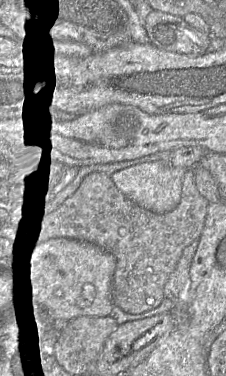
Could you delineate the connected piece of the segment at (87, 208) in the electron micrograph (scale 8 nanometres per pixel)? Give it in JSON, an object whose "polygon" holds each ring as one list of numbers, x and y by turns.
{"polygon":[[189,169,185,173,179,204,164,214,153,213,129,200,118,190,110,176,103,173,92,173,84,179,79,189,63,207,29,234,25,242,25,252,34,250,49,241,62,238,86,241,101,247,116,258,112,283,113,304,129,314,144,313,158,307,165,298,164,285,175,270,183,249,194,240,198,240,202,234,208,206,208,200,197,190,194,169]]}

